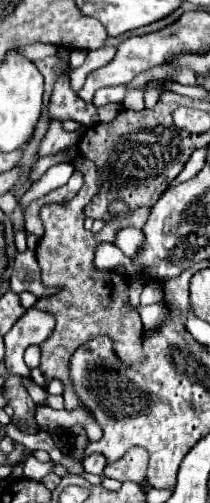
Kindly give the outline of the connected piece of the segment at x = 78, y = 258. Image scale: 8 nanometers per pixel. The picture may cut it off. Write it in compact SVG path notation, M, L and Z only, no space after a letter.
M78 155L74 159L74 165L78 171L84 173L84 187L76 193L74 199L66 203L50 203L40 209L40 219L46 227L44 237L40 239L36 247L36 257L40 269L50 269L50 287L58 287L60 291L50 295L50 313L56 319L56 327L52 335L40 345L42 349L42 361L40 361L40 371L44 373L47 383L58 377L64 383L64 403L66 409L74 409L80 405L80 399L74 395L70 375L68 375L68 359L70 355L86 343L86 339L98 337L98 335L110 335L114 339L118 357L122 357L124 363L134 363L136 359L142 357L141 333L143 323L140 315L130 309L128 303L128 285L120 273L108 271L102 273L94 267L94 247L98 243L112 243L114 233L122 227L142 227L146 221L146 215L150 213L148 207L136 207L128 211L126 203L122 199L116 199L110 203L110 211L116 215L112 217L110 223L104 225L100 233L92 233L84 229L84 205L99 192L103 180L96 165Z

